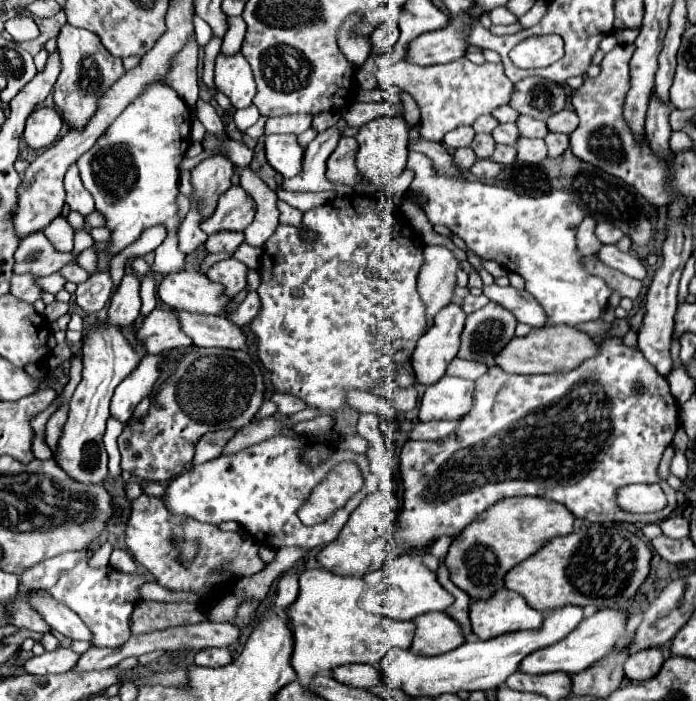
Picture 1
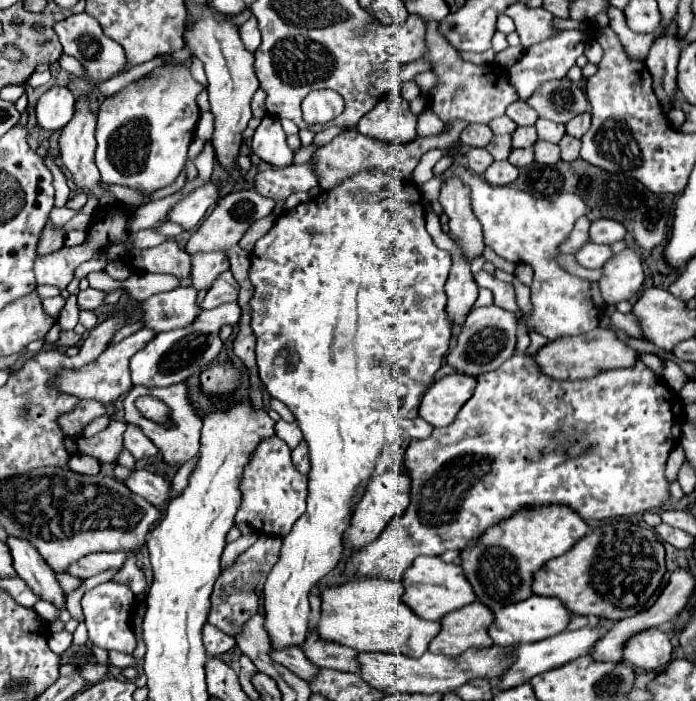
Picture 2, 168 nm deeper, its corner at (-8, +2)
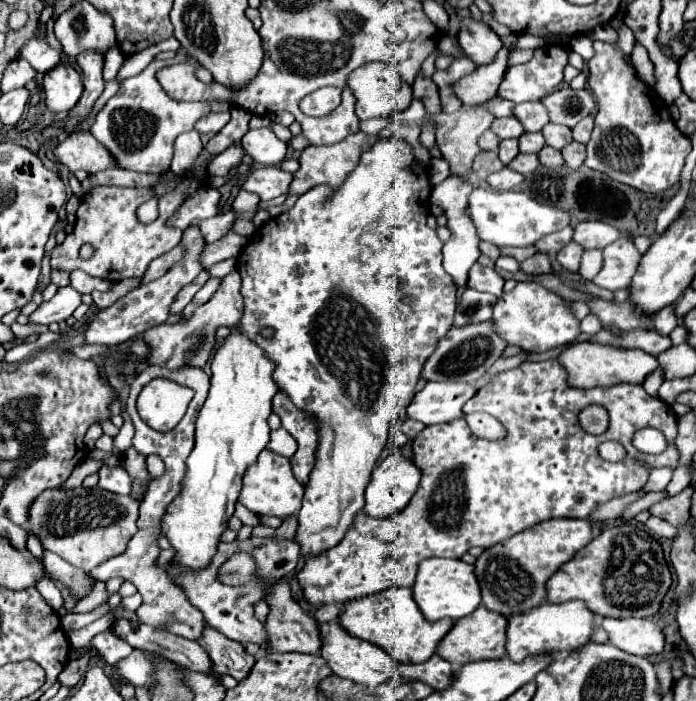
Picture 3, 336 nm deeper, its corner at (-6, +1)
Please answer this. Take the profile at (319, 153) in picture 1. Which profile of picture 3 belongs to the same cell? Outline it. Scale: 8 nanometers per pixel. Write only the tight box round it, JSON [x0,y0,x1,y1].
[242,167,292,201]

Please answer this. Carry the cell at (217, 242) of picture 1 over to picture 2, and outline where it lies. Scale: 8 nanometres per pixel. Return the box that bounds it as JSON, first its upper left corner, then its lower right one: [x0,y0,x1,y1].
[192,250,230,290]

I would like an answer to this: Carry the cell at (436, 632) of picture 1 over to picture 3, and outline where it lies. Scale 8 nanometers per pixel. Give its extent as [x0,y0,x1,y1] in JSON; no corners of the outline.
[436,605,508,665]

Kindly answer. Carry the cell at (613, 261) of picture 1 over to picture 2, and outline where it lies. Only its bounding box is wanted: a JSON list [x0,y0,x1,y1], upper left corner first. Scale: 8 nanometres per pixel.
[576,242,614,268]

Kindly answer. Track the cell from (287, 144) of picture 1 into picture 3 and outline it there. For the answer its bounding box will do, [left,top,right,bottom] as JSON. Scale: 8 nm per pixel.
[240,127,286,165]

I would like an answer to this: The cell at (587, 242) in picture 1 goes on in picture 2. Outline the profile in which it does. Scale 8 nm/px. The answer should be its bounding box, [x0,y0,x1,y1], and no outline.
[560,216,590,254]

